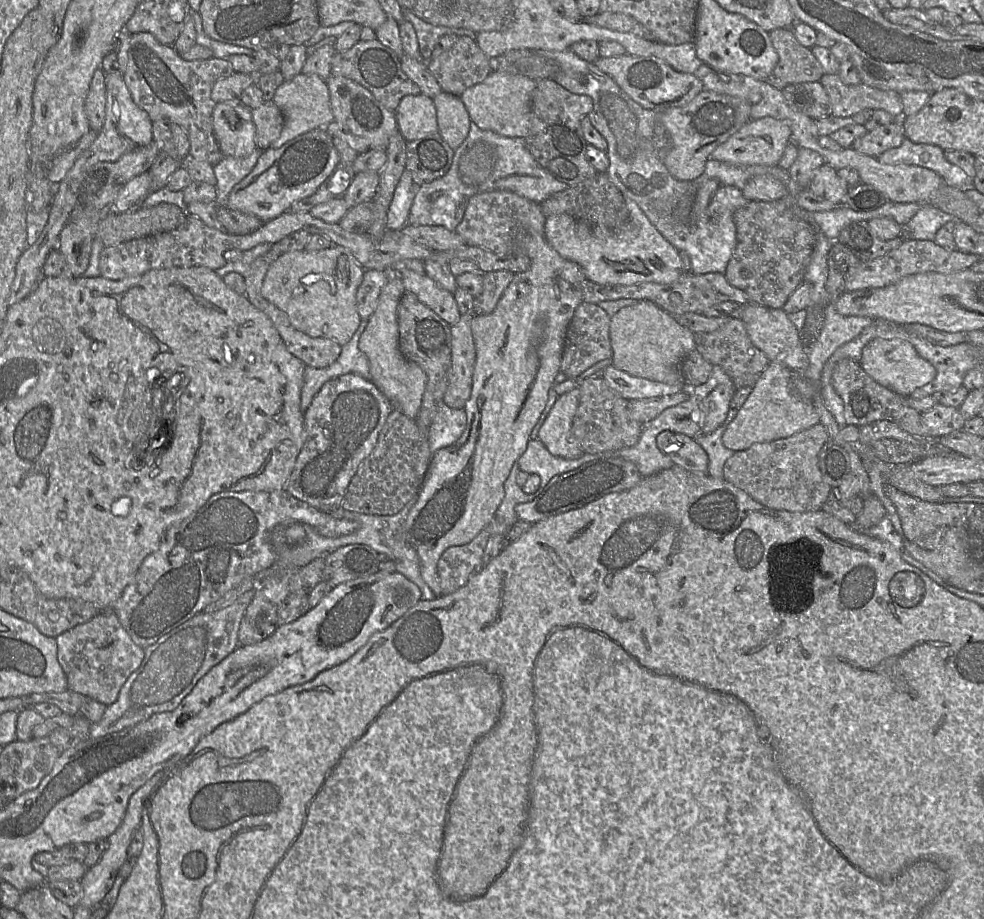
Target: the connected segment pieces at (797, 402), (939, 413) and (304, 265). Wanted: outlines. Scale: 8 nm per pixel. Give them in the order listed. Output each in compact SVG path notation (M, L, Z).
M770 363L762 372L753 390L722 436L727 449L746 450L756 443L787 438L820 423L812 399L803 397L796 386L796 375L787 366Z
M936 404L927 412L921 413L926 438L939 438L954 431L962 430L966 419L958 408Z
M332 245L318 251L293 251L274 261L262 284L262 296L284 311L292 326L315 338L347 344L361 323L356 307L356 292L365 269L345 247Z

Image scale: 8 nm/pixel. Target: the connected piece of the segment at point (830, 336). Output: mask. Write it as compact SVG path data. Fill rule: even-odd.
M835 303L825 307L824 315L822 329L807 346L809 365L804 373L807 379L817 385L818 390L824 365L835 350L877 321L863 316L843 316L836 311Z

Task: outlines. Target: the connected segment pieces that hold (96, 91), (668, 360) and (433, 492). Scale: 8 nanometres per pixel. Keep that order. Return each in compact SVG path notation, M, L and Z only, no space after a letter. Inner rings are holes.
M100 67L95 70L89 92L85 99L85 113L89 121L90 129L99 132L106 116L106 73Z
M640 300L637 304L619 310L611 318L610 338L612 365L630 375L669 385L683 383L680 367L684 358L696 348L695 333L680 325L673 315L651 300Z
M534 235L524 249L524 253L530 258L531 264L527 271L515 274L508 288L504 291L496 308L490 314L475 315L471 322L471 331L474 339L476 360L472 375L472 391L464 407L467 420L466 427L460 438L452 445L439 449L432 455L429 468L426 472L422 486L418 492L418 500L410 510L405 522L400 529L400 539L411 546L420 559L420 573L425 583L431 588L436 597L441 595L440 579L437 572L437 564L446 549L452 546L464 545L472 541L495 517L495 513L505 497L504 482L508 478L513 464L526 450L530 434L543 412L549 390L555 384L555 378L560 372L562 352L568 325L576 308L583 302L582 282L586 279L581 267L575 262L564 259L550 246L545 235Z

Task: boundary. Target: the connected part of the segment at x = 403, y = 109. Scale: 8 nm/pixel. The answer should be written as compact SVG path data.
M422 93L403 97L395 116L397 128L407 142L438 131L433 99Z

